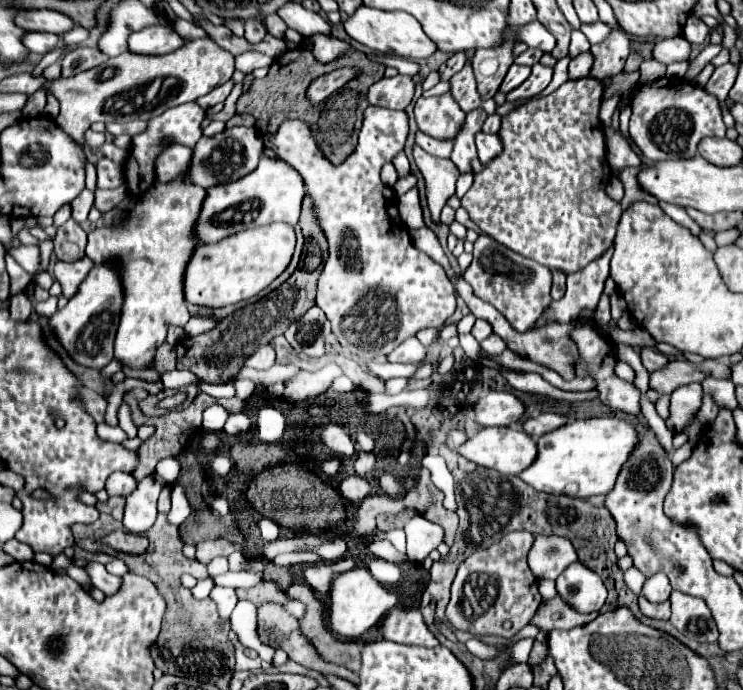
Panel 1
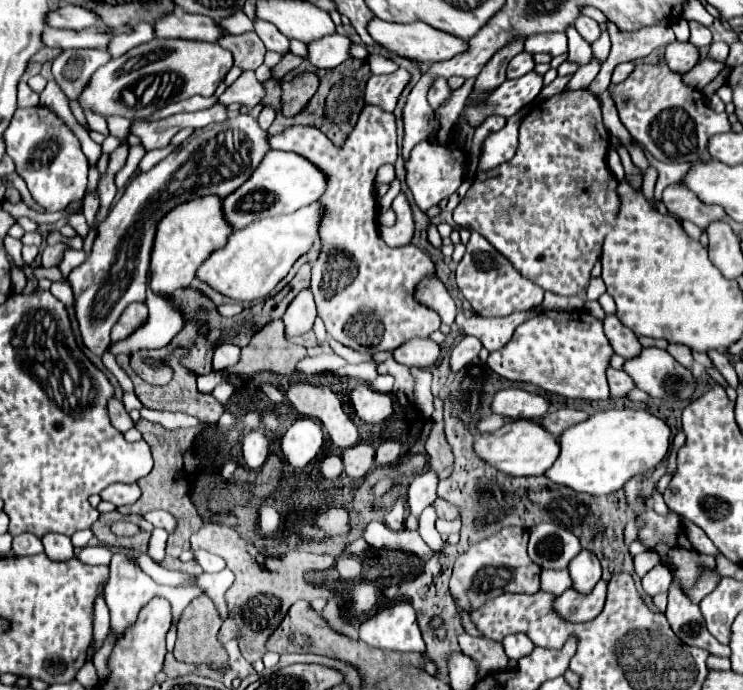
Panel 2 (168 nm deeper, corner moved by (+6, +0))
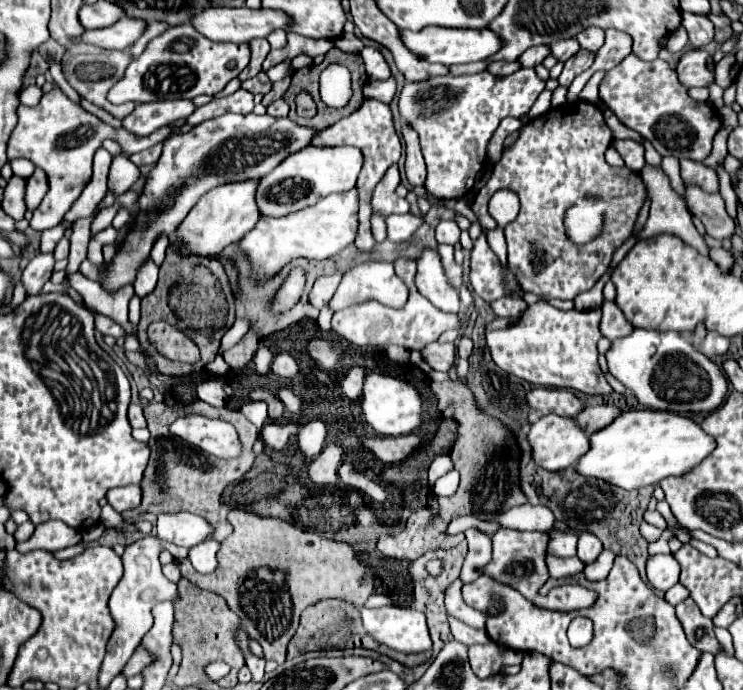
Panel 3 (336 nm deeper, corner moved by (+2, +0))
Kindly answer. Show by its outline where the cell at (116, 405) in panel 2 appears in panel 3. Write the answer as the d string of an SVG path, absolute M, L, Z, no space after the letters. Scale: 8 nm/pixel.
M139 404L129 406L129 424L133 428L145 428L145 418L143 418L143 412L141 412Z

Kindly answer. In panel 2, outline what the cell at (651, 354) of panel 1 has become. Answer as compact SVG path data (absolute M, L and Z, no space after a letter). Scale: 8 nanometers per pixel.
M607 314L605 320L603 320L603 330L605 330L605 336L609 338L609 344L613 346L613 352L623 356L625 360L627 358L635 358L639 352L641 352L641 344L637 340L637 336L633 334L633 330L625 328L617 318L615 314Z

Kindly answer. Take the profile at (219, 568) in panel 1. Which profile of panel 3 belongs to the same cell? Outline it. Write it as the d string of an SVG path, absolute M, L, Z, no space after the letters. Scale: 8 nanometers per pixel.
M211 540L211 542L201 542L197 546L193 546L189 550L189 560L193 564L193 568L197 572L213 572L217 570L217 550L219 550L219 542Z

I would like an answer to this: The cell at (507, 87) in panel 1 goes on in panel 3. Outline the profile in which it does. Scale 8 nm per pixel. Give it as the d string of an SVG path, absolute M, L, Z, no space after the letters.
M533 46L533 48L529 48L529 50L525 50L521 54L519 64L521 64L521 68L533 68L533 66L541 64L547 54L549 54L549 48L547 46Z

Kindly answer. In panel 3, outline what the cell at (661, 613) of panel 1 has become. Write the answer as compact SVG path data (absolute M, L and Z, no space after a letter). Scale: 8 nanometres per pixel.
M675 584L669 592L665 592L665 600L671 604L671 606L677 606L681 600L685 600L689 594L687 590L681 586L681 584Z

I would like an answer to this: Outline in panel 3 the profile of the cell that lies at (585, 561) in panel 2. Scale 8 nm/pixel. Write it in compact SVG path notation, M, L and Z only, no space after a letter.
M581 534L579 536L577 556L585 566L593 564L597 560L597 556L601 554L601 550L603 550L603 546L601 546L601 542L597 538L593 538L593 534Z

